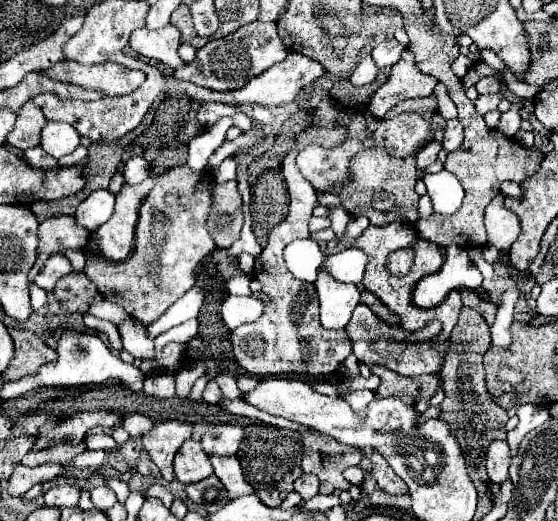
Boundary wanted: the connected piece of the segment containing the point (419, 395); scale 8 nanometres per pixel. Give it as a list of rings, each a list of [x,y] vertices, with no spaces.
[[[373,366],[371,374],[381,378],[379,388],[375,390],[375,398],[389,398],[395,396],[407,406],[413,406],[419,400],[429,400],[435,396],[439,388],[439,378],[437,376],[417,376],[417,378],[407,378],[399,376],[397,372],[391,372],[389,368],[383,366]]]

